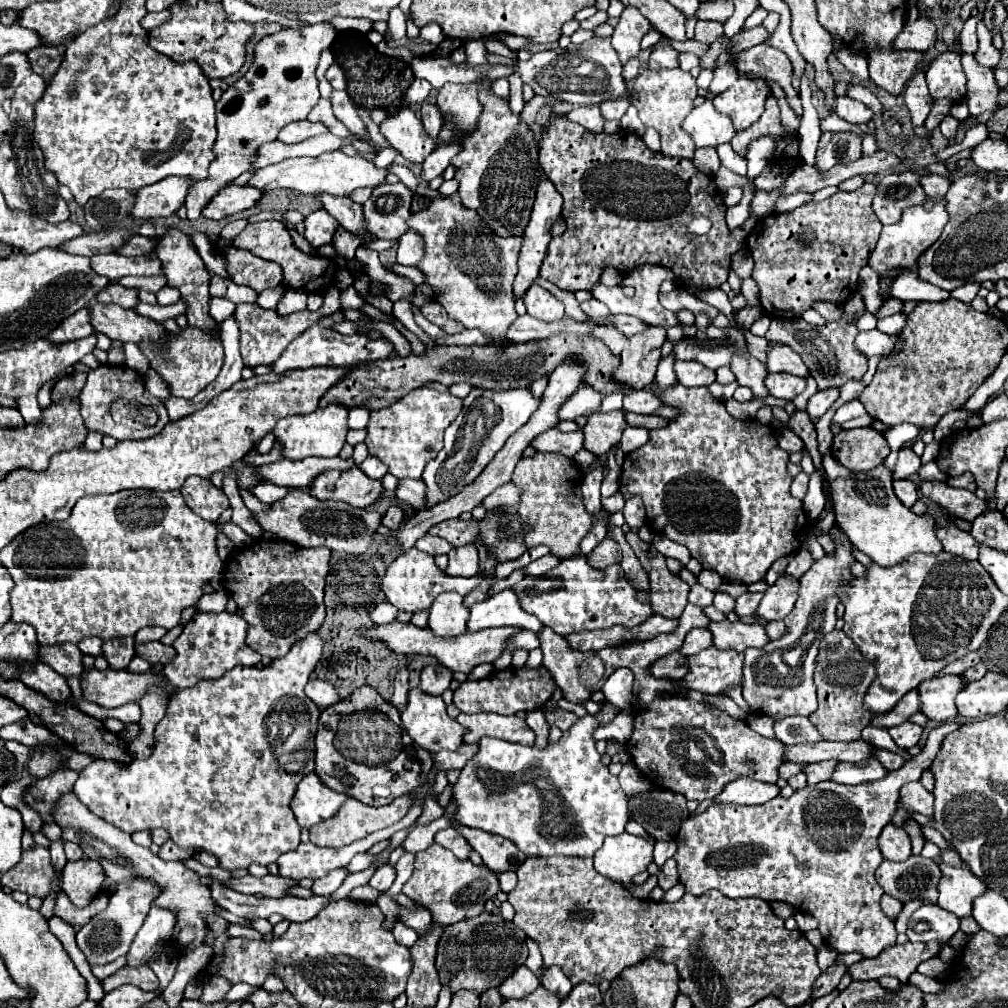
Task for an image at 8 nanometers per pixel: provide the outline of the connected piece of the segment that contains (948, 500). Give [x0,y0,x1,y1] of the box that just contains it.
[920,481,988,521]

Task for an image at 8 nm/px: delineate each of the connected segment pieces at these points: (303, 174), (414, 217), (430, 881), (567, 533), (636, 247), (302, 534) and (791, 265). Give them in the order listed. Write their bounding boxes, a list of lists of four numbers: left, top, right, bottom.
[[248,151,386,197],[408,197,522,345],[402,843,498,927],[512,453,594,559],[538,117,746,291],[252,491,382,555],[748,183,882,317]]

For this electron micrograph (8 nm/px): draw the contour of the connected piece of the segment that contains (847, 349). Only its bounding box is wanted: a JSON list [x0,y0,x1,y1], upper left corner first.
[766,293,868,391]

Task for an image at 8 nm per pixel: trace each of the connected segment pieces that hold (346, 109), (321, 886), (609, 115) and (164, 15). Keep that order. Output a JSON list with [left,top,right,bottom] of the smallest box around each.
[[330,91,370,143],[312,869,346,895],[600,99,630,119],[142,11,170,31]]

